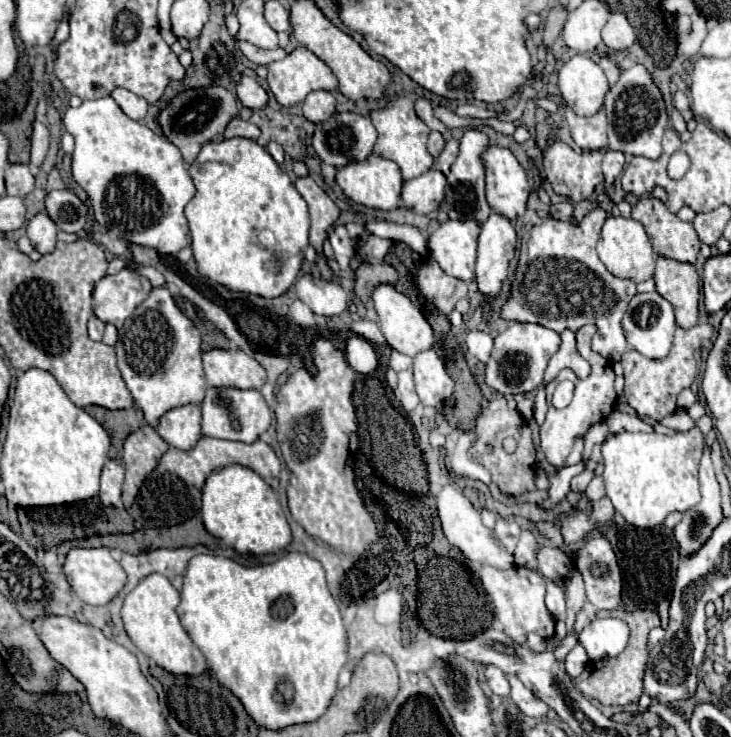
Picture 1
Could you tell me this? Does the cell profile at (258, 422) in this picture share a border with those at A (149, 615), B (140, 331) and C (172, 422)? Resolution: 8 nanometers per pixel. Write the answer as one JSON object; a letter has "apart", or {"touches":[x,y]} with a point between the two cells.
{"A":"apart","B":{"touches":[204,395]},"C":{"touches":[200,420]}}

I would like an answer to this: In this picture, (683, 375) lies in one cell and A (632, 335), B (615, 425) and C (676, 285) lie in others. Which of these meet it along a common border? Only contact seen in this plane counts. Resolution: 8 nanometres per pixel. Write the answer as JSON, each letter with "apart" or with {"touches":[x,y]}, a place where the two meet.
{"A":{"touches":[656,358]},"B":{"touches":[642,417]},"C":{"touches":[688,328]}}

